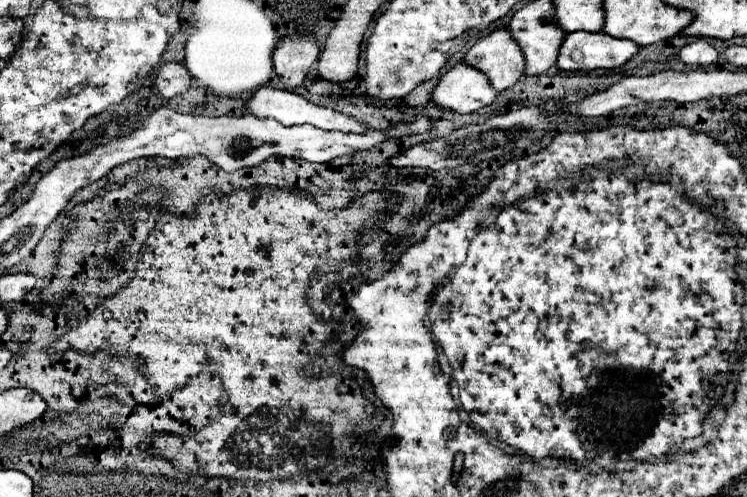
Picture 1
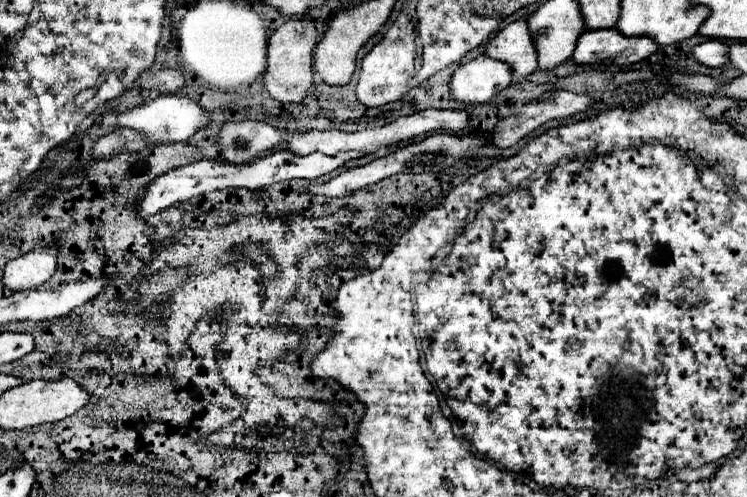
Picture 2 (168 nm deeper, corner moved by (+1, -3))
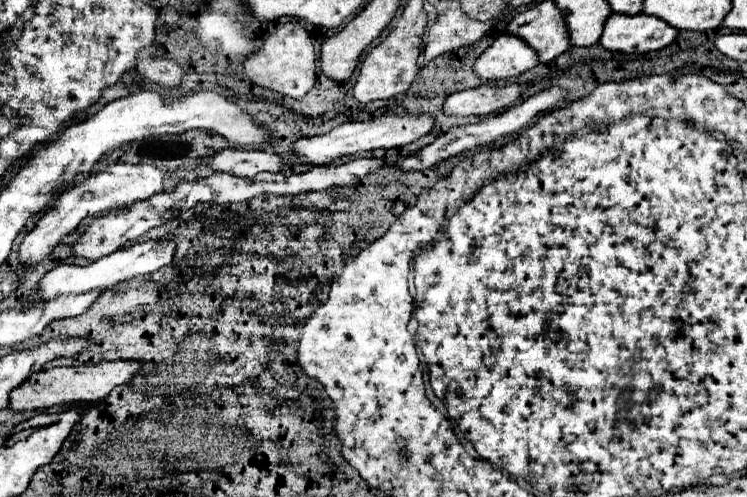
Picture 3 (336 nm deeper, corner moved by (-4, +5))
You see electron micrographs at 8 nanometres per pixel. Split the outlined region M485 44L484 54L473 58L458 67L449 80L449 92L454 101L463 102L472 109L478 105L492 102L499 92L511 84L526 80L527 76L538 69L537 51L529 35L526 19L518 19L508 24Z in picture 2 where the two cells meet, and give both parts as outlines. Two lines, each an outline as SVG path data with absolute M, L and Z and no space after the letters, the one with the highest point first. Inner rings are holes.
M526 19L508 24L485 44L484 56L489 56L509 65L512 84L526 80L538 69L537 51L529 35Z
M477 56L458 67L449 80L449 92L454 101L472 109L492 102L499 92L512 84L509 65L489 56Z

